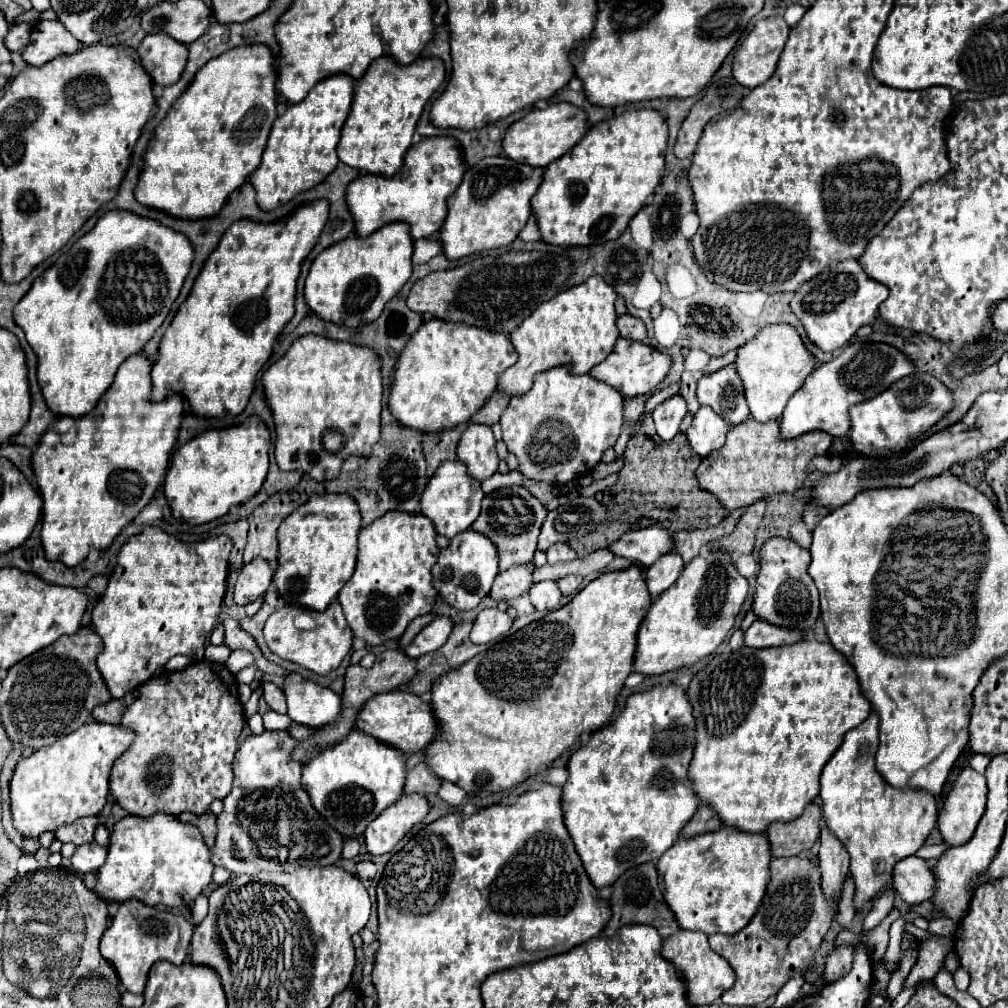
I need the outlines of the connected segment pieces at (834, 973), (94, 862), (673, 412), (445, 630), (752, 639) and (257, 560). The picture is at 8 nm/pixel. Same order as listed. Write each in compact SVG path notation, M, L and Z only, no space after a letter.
M840 945L836 947L828 959L826 959L826 967L824 967L824 979L828 983L840 979L842 975L850 973L852 969L852 959L854 959L854 951L856 951L856 945Z
M88 843L88 845L80 845L76 847L76 853L70 859L70 865L76 873L84 875L90 871L96 871L106 857L106 847L100 847L98 843Z
M680 395L668 397L666 401L662 401L654 409L652 417L654 417L654 423L656 423L656 431L664 441L670 441L680 431L680 423L682 423L686 411L688 411L686 401Z
M436 617L412 639L412 643L404 649L404 653L410 659L416 659L424 653L436 651L446 643L450 631L452 631L452 621L448 617Z
M756 619L748 631L744 631L744 645L746 647L778 647L796 643L802 639L802 633L792 633L790 629L776 629L774 625L768 625L766 621Z
M254 557L250 563L246 563L234 585L236 603L248 605L254 599L258 599L260 595L264 595L272 583L272 575L274 575L272 567L262 557Z

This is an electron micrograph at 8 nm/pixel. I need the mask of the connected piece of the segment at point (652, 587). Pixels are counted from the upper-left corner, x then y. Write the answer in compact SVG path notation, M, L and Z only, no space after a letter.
M664 553L658 557L658 561L652 563L652 567L648 567L644 571L644 579L648 585L648 593L650 597L658 597L660 593L664 593L670 585L676 583L678 575L682 571L682 557L676 553Z

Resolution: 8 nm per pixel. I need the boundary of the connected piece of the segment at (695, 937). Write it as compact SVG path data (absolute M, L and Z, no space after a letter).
M678 929L672 937L664 939L662 957L666 957L666 961L670 961L682 973L682 977L686 981L686 997L688 997L690 1005L712 1005L734 983L732 967L710 949L708 935L704 935L700 931Z

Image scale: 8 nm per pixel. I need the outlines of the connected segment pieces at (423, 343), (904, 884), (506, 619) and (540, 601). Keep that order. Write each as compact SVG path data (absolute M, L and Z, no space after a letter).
M436 317L426 319L396 359L388 409L400 425L422 433L454 429L466 423L486 403L496 391L498 377L514 361L516 351L502 333L436 321Z
M906 857L894 865L894 891L910 905L918 905L934 893L934 873L920 857Z
M482 609L470 631L472 643L488 643L508 633L512 627L512 617L500 609Z
M542 581L530 587L530 601L538 611L554 611L560 607L562 593L554 581Z

